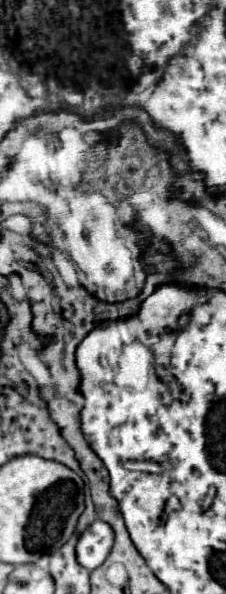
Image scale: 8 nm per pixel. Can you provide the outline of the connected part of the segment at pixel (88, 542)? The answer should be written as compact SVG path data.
M94 520L78 538L76 560L80 562L80 566L94 570L106 560L112 542L114 542L112 528L102 520Z

